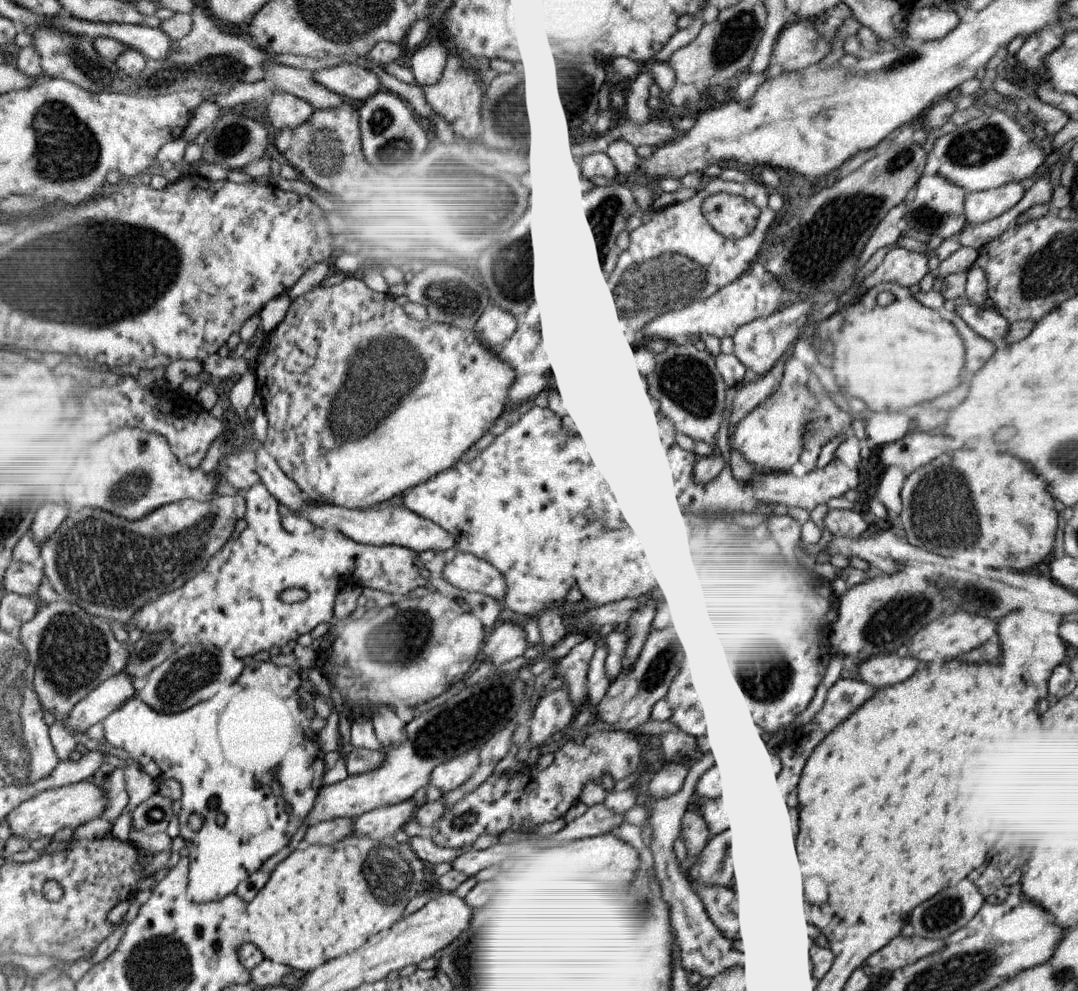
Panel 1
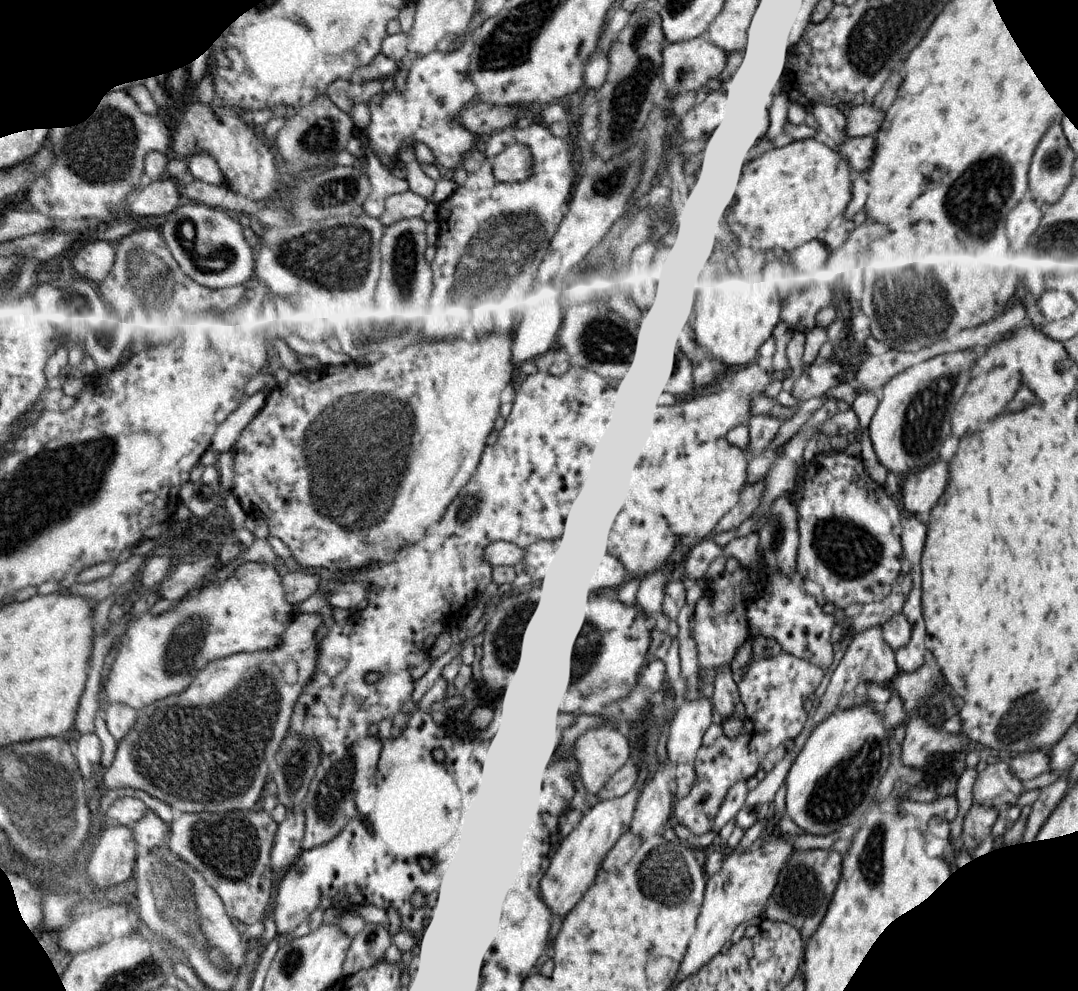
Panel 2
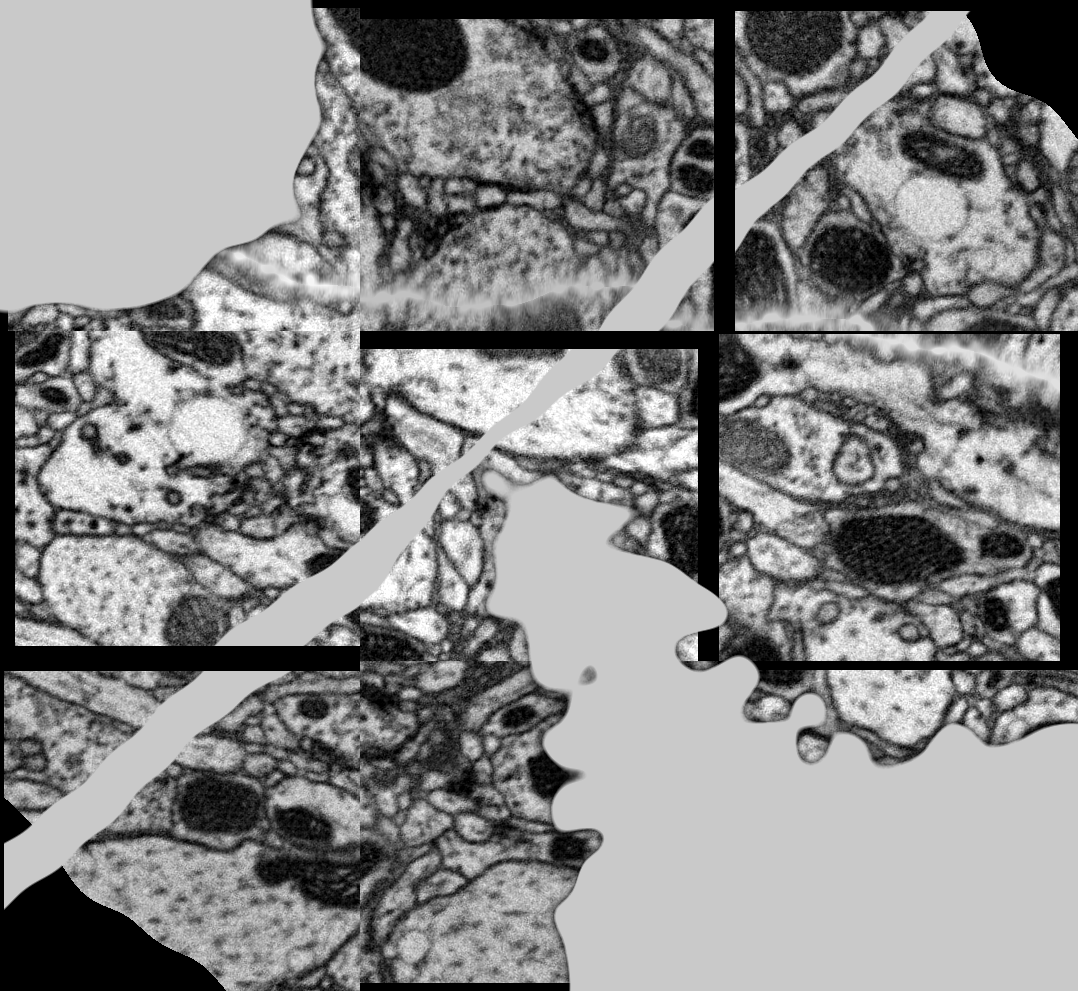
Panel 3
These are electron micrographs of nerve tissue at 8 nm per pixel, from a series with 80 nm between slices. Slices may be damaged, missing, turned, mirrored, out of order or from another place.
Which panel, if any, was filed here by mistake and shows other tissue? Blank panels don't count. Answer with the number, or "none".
none

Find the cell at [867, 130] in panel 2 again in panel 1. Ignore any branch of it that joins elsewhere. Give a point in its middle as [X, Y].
[989, 325]

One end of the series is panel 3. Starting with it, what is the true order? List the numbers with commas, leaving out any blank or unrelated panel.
3, 1, 2

